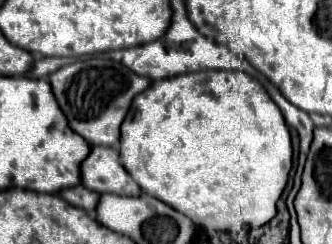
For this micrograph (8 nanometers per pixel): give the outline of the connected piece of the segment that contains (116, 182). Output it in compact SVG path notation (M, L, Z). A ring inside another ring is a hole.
M92 146L90 156L82 164L82 184L100 194L106 194L106 192L122 194L122 196L140 196L142 194L136 180L122 166L118 148L112 148L112 146Z

